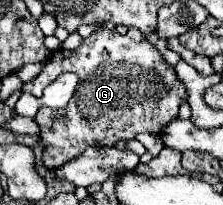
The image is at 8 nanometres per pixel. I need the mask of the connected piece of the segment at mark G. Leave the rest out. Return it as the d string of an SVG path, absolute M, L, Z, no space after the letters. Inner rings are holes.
M130 28L124 36L116 30L96 30L84 38L80 48L56 50L46 60L42 72L22 86L22 92L42 98L42 90L62 72L74 72L80 78L72 100L64 110L42 106L34 116L40 126L40 142L44 144L42 164L50 170L76 158L96 140L114 146L120 140L136 138L140 132L158 136L162 126L178 116L178 104L186 100L186 90L174 68L166 64L156 46L136 28Z

